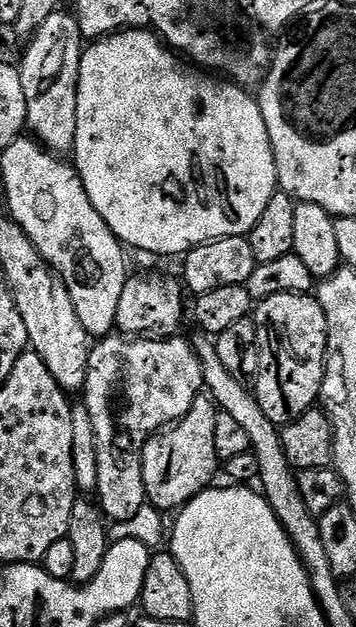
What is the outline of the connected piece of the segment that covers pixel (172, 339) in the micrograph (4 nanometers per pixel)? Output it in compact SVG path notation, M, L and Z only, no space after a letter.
M114 332L108 338L100 339L89 357L89 376L85 381L83 404L89 409L91 424L97 433L99 480L95 498L101 513L113 522L131 520L131 516L135 516L135 512L147 504L141 453L149 436L187 416L187 412L191 412L191 404L195 404L205 390L203 368L193 350L192 341L188 337L177 337L181 336L126 336Z

